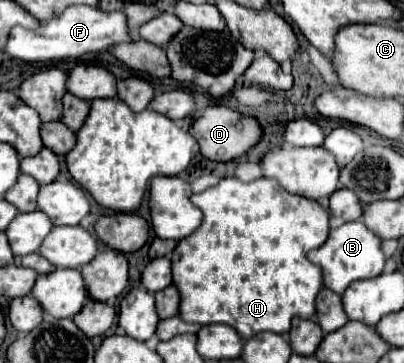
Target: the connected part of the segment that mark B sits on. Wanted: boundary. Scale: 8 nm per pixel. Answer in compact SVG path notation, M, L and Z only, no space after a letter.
M362 221L344 223L342 227L332 229L328 235L328 241L322 247L310 251L308 257L312 259L312 263L322 267L324 285L328 289L334 289L334 293L338 295L344 295L344 291L352 281L378 277L386 263L386 255L382 251L382 239L376 233L372 233Z

